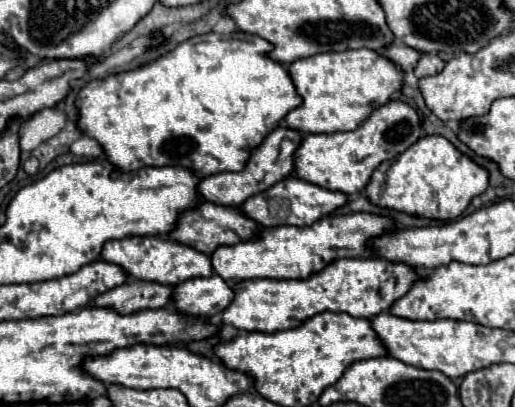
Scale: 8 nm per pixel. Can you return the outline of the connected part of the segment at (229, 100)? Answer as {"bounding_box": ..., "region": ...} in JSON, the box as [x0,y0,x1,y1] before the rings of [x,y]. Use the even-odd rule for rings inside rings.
{"bounding_box":[76,34,302,174],"region":[[[232,34],[232,36],[196,36],[190,38],[182,44],[178,44],[172,52],[160,56],[158,60],[140,66],[138,70],[132,72],[124,72],[118,76],[110,76],[106,80],[92,80],[86,88],[80,90],[78,98],[76,98],[76,106],[80,108],[80,120],[78,126],[92,138],[96,138],[108,160],[118,168],[118,170],[138,170],[144,166],[184,166],[194,170],[196,174],[218,174],[218,172],[226,172],[226,170],[242,170],[242,166],[246,166],[246,158],[250,158],[250,150],[254,150],[254,146],[258,146],[258,142],[262,142],[262,138],[266,138],[266,134],[270,134],[270,130],[274,130],[290,110],[302,106],[302,98],[296,92],[296,86],[290,78],[290,72],[284,64],[276,62],[270,58],[270,50],[274,50],[274,44],[254,36],[254,34]]]}

